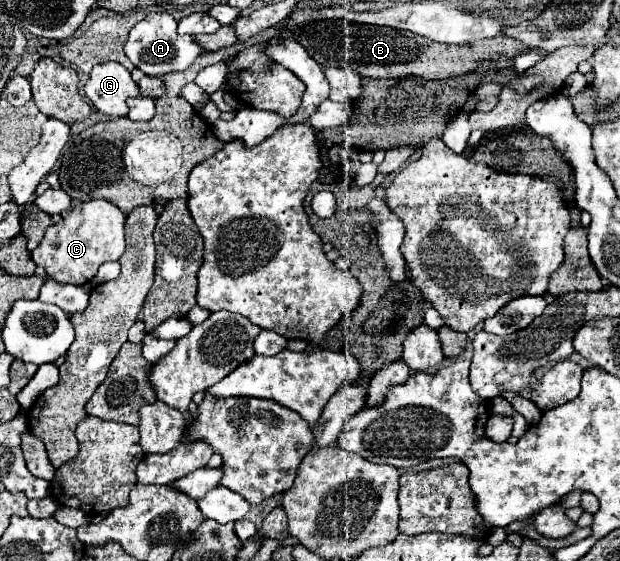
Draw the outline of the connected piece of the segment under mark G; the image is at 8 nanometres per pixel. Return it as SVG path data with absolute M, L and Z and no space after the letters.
M105 62L91 70L85 84L85 96L101 114L119 118L127 114L125 100L139 96L139 88L119 62Z

